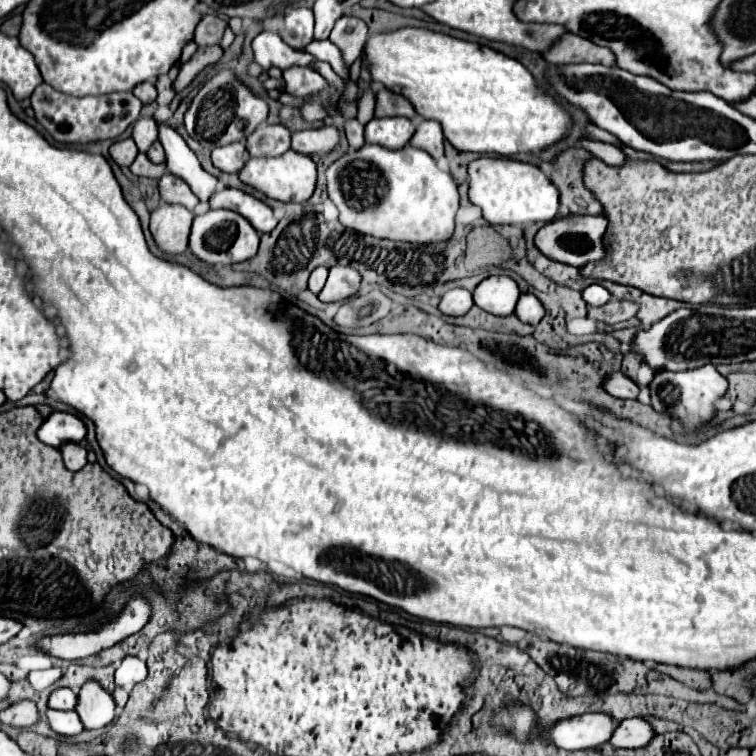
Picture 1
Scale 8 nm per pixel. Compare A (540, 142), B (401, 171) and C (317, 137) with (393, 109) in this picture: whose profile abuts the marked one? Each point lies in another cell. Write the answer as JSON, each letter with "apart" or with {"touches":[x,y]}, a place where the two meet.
{"A":{"touches":[404,97]},"B":"apart","C":"apart"}

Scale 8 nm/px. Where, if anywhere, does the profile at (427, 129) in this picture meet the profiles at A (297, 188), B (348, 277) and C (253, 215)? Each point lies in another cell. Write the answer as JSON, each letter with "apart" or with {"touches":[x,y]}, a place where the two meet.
{"A":"apart","B":"apart","C":"apart"}

